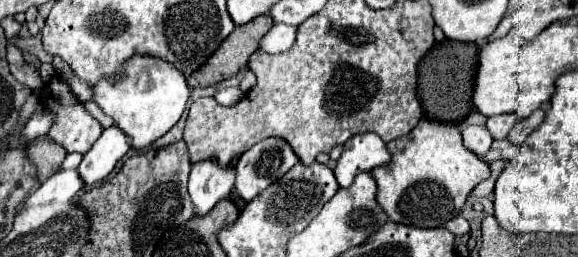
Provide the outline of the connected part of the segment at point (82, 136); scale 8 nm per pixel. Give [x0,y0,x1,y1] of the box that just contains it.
[43,74,103,154]

